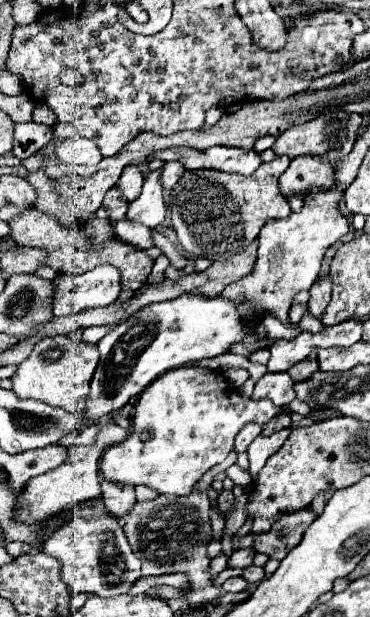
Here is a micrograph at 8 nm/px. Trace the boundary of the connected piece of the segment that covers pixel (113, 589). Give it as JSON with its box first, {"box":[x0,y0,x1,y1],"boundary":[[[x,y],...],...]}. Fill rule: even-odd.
{"box":[43,517,141,597],"boundary":[[[111,517],[69,519],[43,543],[43,551],[61,561],[63,581],[71,595],[91,593],[99,597],[117,597],[127,593],[141,577],[141,561],[131,551],[123,529]]]}

